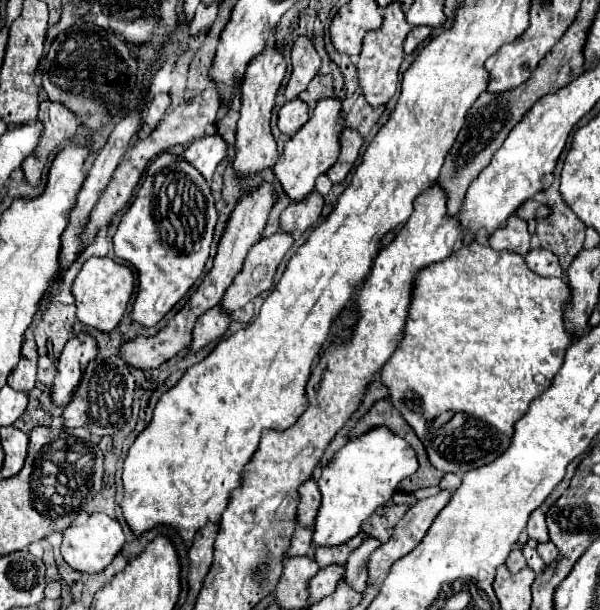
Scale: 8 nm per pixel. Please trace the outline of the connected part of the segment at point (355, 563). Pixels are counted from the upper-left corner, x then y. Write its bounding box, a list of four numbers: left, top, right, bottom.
[346,537,382,593]

